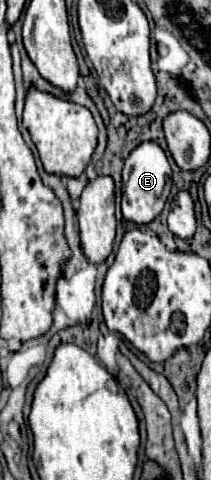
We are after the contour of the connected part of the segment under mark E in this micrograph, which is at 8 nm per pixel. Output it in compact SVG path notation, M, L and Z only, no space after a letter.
M148 141L136 147L126 159L124 171L122 171L122 215L124 219L136 225L146 225L154 221L162 213L164 203L170 195L170 187L172 187L170 177L172 177L172 171L170 171L168 159L158 143Z

